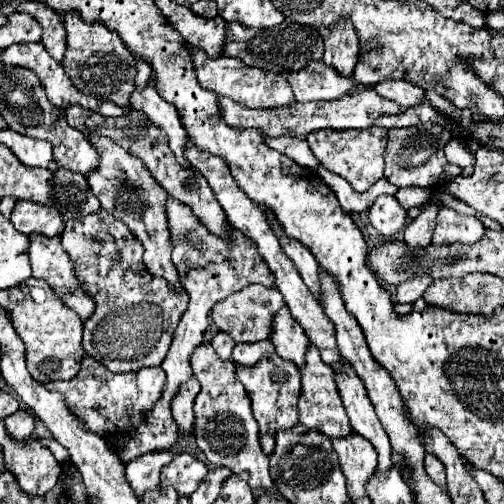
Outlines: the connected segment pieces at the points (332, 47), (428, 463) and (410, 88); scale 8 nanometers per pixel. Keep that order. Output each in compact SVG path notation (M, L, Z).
M349 20L333 24L333 28L323 36L323 42L325 42L323 62L335 68L341 76L351 78L355 64L359 60L359 44L353 32L353 24L349 24Z
M425 456L425 472L427 476L441 488L447 488L447 480L445 480L445 468L443 464L435 458L435 456Z
M385 80L385 82L379 82L375 90L381 96L397 102L401 108L413 108L413 106L427 102L425 88L409 84L405 80Z

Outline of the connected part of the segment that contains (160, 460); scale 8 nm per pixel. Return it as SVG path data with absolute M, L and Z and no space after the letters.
M151 452L149 456L139 456L127 464L125 478L139 500L145 492L159 486L159 472L165 464L169 464L169 460L173 460L171 452Z

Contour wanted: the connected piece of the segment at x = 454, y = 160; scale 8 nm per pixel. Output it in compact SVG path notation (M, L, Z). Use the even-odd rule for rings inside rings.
M449 140L447 144L445 144L445 156L447 156L447 160L451 162L451 164L455 164L455 166L461 166L461 168L471 168L471 166L475 166L475 154L469 150L469 148L465 148L461 142L457 142L457 140Z

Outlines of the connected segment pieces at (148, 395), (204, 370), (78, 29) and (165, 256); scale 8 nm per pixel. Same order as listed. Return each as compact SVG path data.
M85 356L79 374L73 380L49 382L45 386L49 390L59 390L65 396L69 408L73 408L73 412L77 412L77 416L85 420L91 432L97 432L99 436L109 436L137 424L137 420L141 420L141 416L149 412L161 398L163 384L165 372L161 368L141 368L139 372L131 374L113 374L101 364L93 362L91 356Z
M201 344L191 356L193 376L201 384L195 400L195 440L199 450L213 466L225 466L231 472L249 472L249 488L253 496L277 494L277 486L269 474L269 458L259 446L259 426L251 412L251 400L243 384L235 378L231 360L221 360L211 344Z
M77 12L65 14L65 30L67 30L67 52L61 62L73 84L83 92L97 100L115 102L121 108L129 106L129 98L135 90L133 76L137 72L137 62L125 48L121 48L121 40L117 40L115 32L109 32L101 22L87 24L77 16Z
M91 136L89 140L101 156L97 170L93 170L87 178L93 194L99 198L101 206L107 212L111 212L117 220L121 220L133 232L133 236L137 236L137 240L143 244L145 248L143 262L149 274L155 278L165 278L169 282L169 288L175 294L181 294L183 288L179 284L179 272L171 260L173 244L171 244L171 232L167 226L167 212L165 212L165 202L169 194L159 188L159 184L153 180L151 172L141 164L141 160L131 156L119 144L103 136Z

